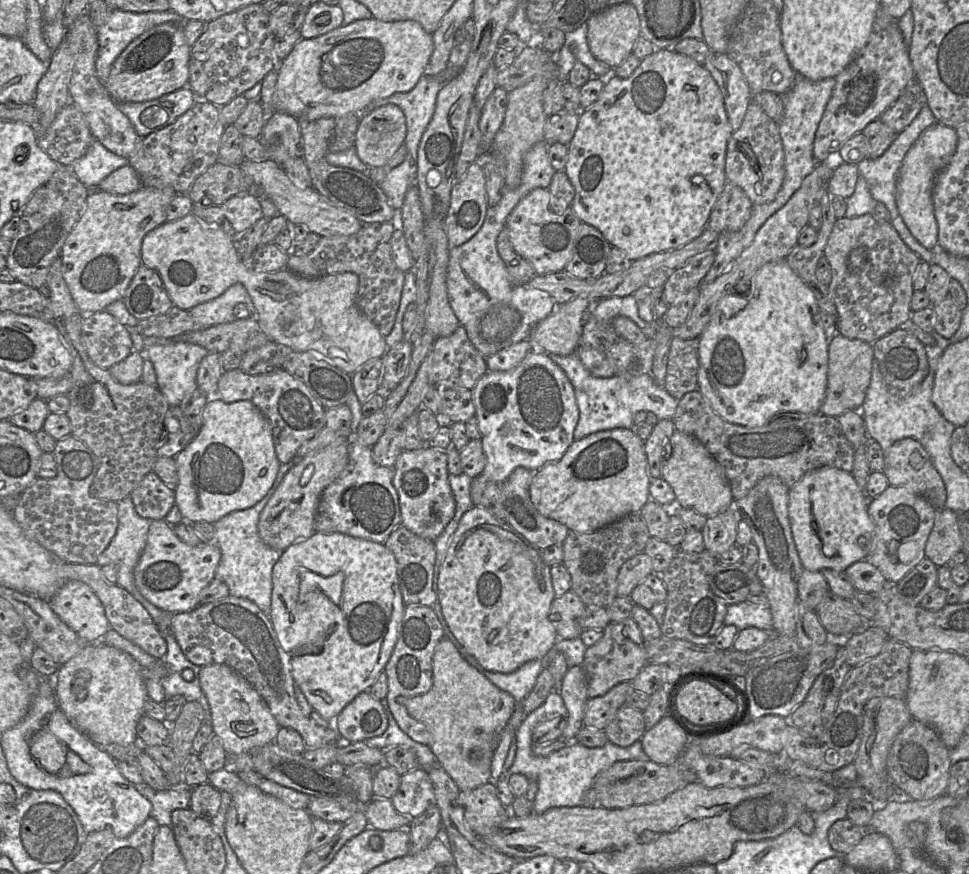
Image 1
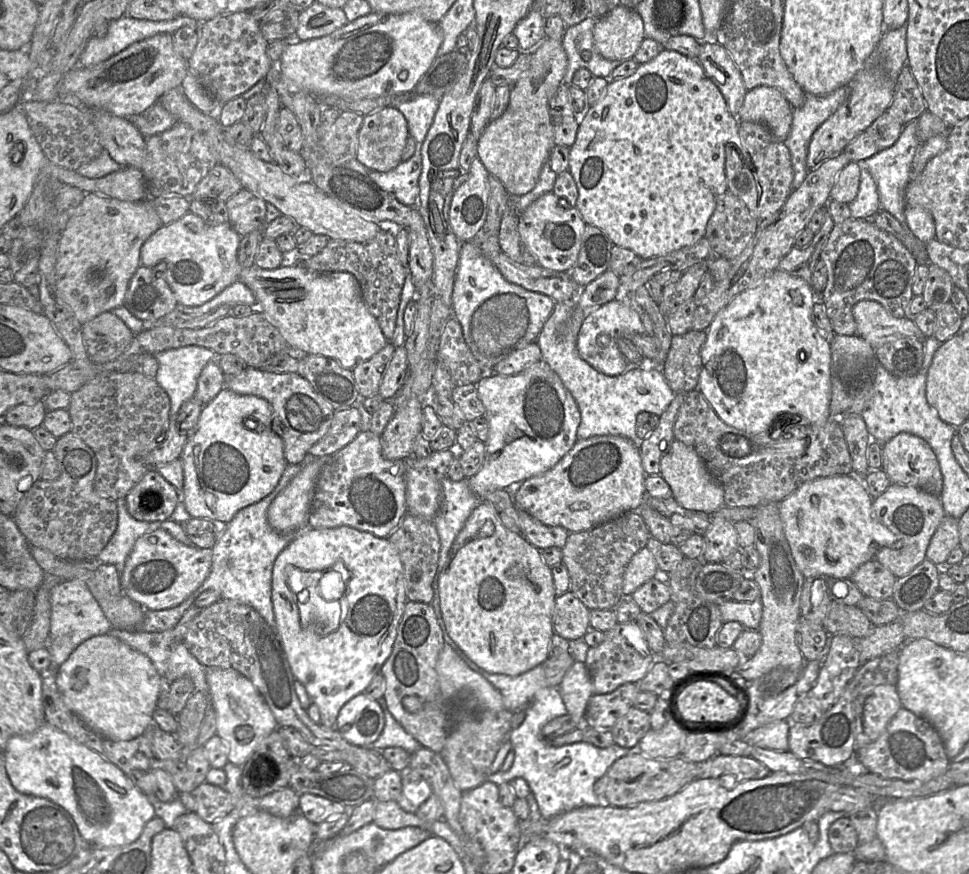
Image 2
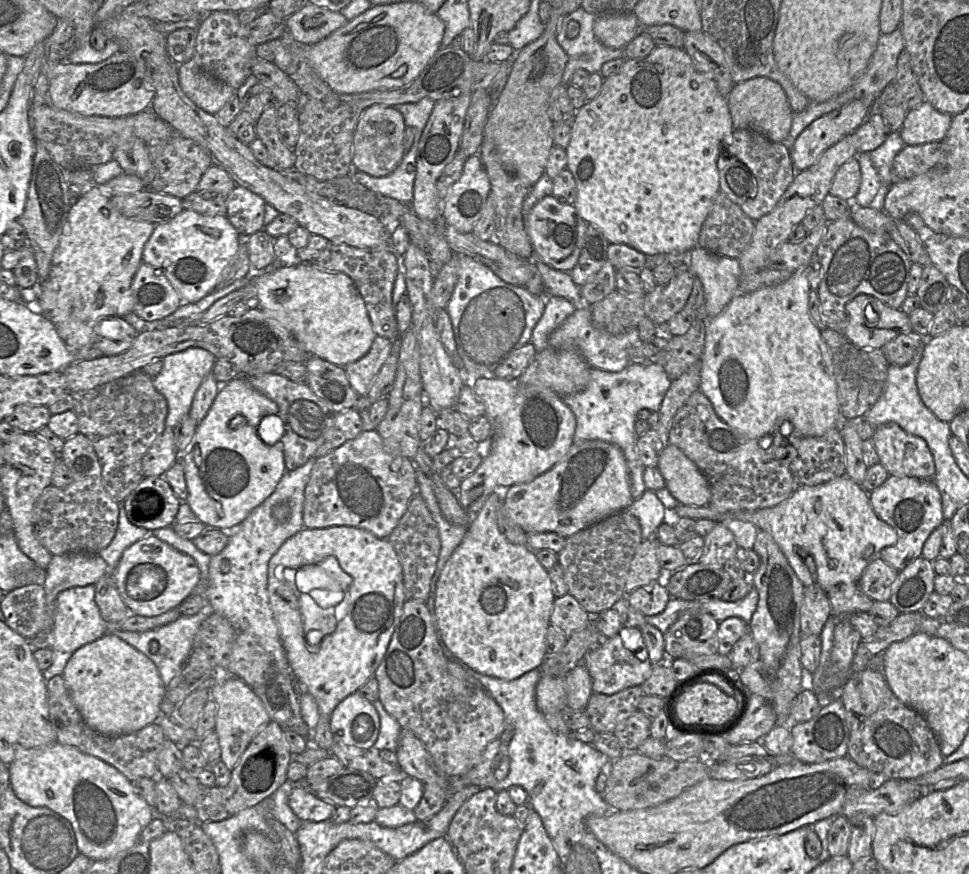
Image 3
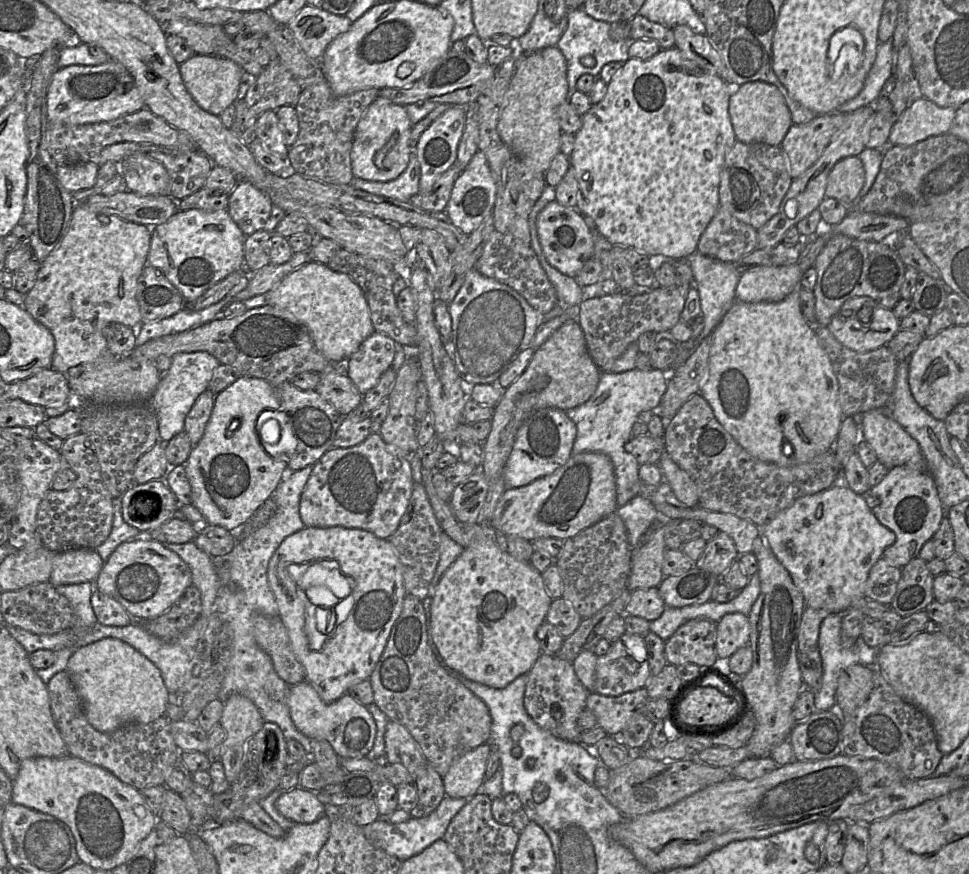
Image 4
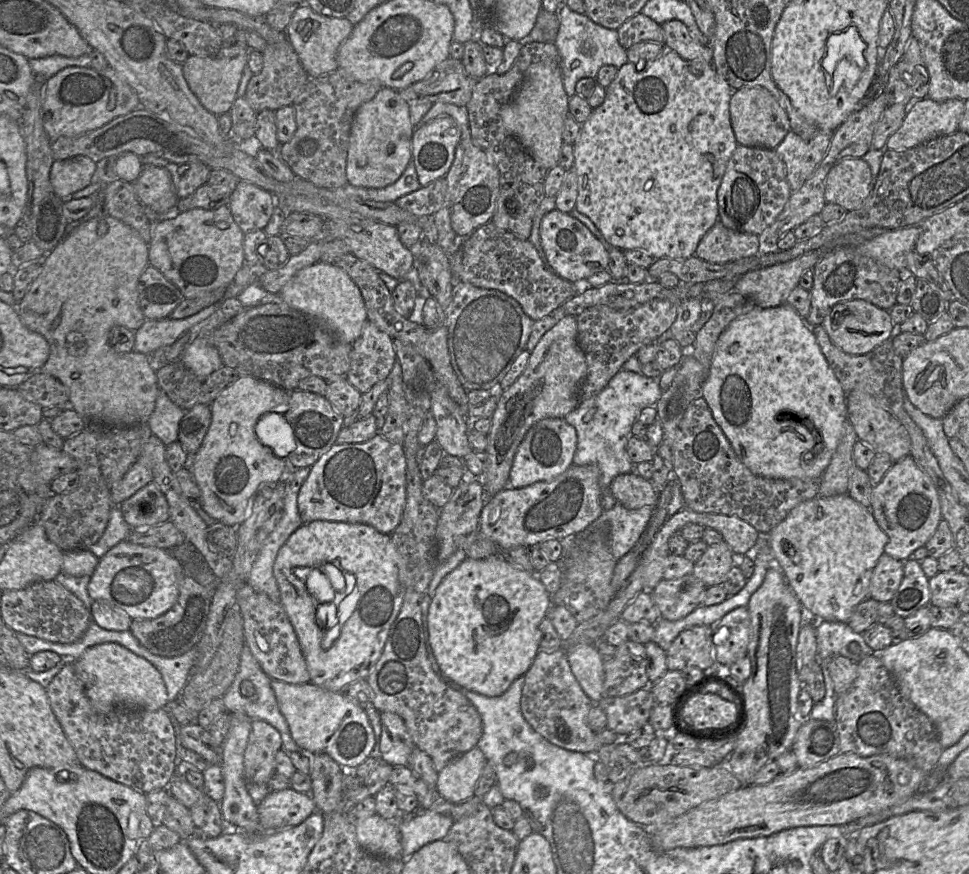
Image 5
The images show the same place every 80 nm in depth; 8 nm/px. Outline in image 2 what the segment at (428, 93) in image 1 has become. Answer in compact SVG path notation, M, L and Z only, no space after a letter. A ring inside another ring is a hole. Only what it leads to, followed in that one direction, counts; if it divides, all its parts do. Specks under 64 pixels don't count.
M411 94L391 102L390 106L395 107L405 116L409 135L415 140L417 152L421 152L422 143L431 127L440 99L441 97L431 94Z

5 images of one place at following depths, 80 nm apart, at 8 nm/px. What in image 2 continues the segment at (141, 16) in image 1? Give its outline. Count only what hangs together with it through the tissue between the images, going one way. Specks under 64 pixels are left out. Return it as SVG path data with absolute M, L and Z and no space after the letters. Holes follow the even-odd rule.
M124 15L109 21L108 32L103 38L91 38L79 58L84 67L99 64L118 54L131 44L156 34L173 34L183 26L196 26L199 22L185 15L164 21L136 19Z

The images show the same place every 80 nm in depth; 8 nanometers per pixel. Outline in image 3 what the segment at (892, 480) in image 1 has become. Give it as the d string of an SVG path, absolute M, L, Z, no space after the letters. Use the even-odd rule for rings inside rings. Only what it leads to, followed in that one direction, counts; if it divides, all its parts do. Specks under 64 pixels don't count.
M890 422L874 429L871 441L889 475L933 480L935 463L924 439Z

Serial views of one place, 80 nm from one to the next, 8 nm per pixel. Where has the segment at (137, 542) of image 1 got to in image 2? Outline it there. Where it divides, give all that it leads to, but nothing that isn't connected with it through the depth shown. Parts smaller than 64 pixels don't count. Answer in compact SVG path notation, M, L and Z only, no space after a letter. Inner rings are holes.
M125 499L116 500L118 510L117 528L99 554L97 561L102 564L114 565L119 574L123 571L125 562L133 550L136 541L144 534L151 532L150 523L133 518L128 510Z

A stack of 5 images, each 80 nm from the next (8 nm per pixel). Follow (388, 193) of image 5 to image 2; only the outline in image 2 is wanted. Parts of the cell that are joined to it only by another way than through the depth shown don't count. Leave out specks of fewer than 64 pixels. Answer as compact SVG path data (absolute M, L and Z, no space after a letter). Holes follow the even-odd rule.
M415 145L415 152L408 160L401 161L395 168L387 172L369 170L367 176L402 204L418 209L418 182L421 168L421 152L417 152Z

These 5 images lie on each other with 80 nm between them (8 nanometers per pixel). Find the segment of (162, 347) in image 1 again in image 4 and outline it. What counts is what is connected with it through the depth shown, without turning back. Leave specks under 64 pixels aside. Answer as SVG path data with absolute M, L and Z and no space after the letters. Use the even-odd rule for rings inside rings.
M207 351L179 352L171 357L169 369L162 373L160 382L148 401L158 419L159 440L168 442L184 431L185 418L197 397L206 389L219 360Z

